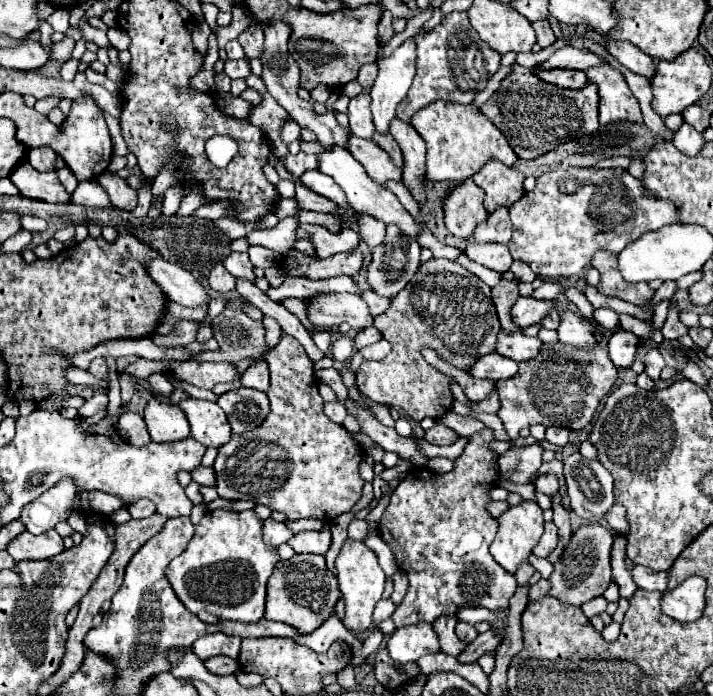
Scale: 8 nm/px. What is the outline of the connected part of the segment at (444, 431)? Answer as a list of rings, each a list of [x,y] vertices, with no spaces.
[[[435,424],[431,430],[425,432],[423,438],[425,438],[427,442],[431,442],[431,444],[447,446],[447,444],[453,444],[459,436],[457,436],[451,428],[447,428],[447,426],[443,426],[443,424]]]

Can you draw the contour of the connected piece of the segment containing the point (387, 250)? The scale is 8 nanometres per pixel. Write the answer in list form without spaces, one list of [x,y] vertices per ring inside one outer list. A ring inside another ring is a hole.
[[[389,224],[385,240],[377,248],[373,248],[373,262],[367,268],[371,288],[387,298],[393,298],[397,292],[401,292],[419,268],[419,250],[421,246],[409,236],[405,236],[397,224]]]

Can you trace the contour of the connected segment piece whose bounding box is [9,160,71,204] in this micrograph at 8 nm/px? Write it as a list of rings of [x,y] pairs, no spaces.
[[[25,160],[21,164],[21,168],[11,172],[9,178],[19,188],[21,196],[25,196],[25,198],[43,200],[43,202],[49,202],[49,204],[69,204],[71,202],[71,194],[59,182],[55,170],[37,172]]]

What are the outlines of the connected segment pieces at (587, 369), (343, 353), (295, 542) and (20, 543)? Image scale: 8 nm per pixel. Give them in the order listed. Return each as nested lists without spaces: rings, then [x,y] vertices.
[[[561,342],[543,344],[533,360],[519,362],[519,370],[513,378],[495,384],[501,396],[497,416],[503,420],[511,438],[517,438],[521,428],[533,424],[563,426],[579,432],[593,420],[599,402],[609,394],[615,380],[617,368],[607,358],[607,348],[575,348]]]
[[[342,336],[332,343],[331,350],[336,360],[345,362],[352,356],[352,340]]]
[[[299,532],[289,540],[289,546],[295,552],[311,552],[311,554],[325,554],[331,546],[331,532]]]
[[[47,530],[45,534],[33,536],[31,532],[21,532],[7,544],[13,560],[45,560],[55,554],[61,554],[63,538],[55,530]]]

